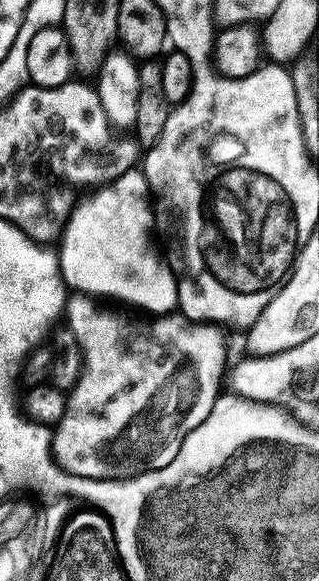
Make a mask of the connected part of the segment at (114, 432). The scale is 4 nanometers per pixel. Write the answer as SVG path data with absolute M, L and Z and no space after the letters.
M73 292L68 295L63 311L64 321L69 321L66 322L67 329L75 336L75 340L81 349L81 375L72 390L68 391L63 416L52 427L53 460L62 470L84 478L132 476L141 474L144 470L158 470L167 464L171 464L171 460L175 460L175 452L179 452L183 440L192 430L199 428L199 424L203 424L203 420L207 420L215 400L222 393L223 375L226 373L225 338L221 335L224 334L222 327L214 326L207 322L193 322L180 312L153 317L134 316L124 309L113 308L117 310L108 310L105 306L108 305L102 304L98 299L90 295Z

